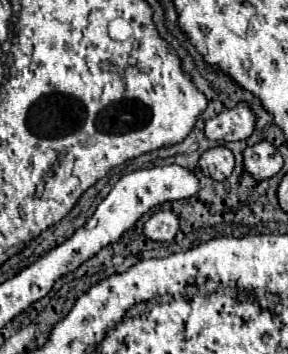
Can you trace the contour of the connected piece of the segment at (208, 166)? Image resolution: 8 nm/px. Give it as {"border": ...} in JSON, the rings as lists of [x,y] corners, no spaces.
{"border":[[[214,147],[208,149],[202,157],[200,157],[200,169],[204,175],[216,179],[216,181],[224,181],[232,169],[234,169],[234,155],[228,147]]]}

